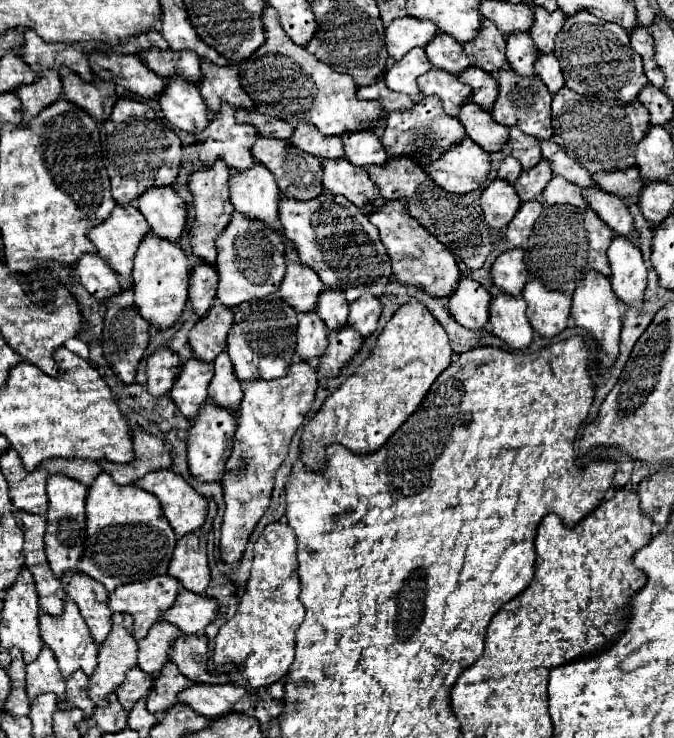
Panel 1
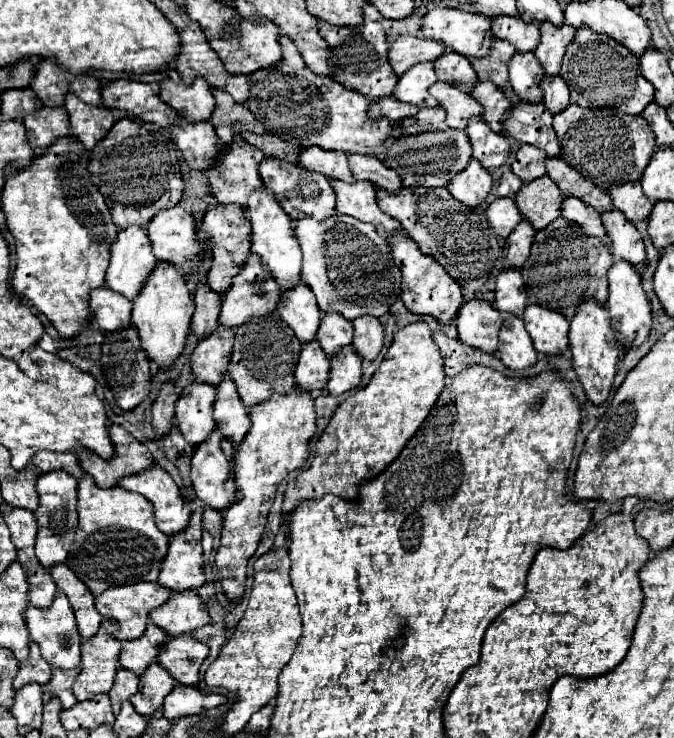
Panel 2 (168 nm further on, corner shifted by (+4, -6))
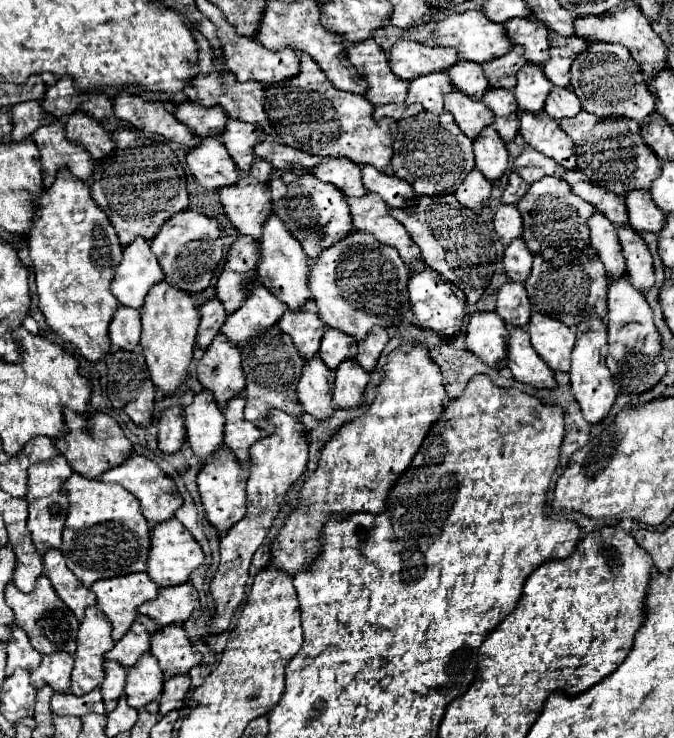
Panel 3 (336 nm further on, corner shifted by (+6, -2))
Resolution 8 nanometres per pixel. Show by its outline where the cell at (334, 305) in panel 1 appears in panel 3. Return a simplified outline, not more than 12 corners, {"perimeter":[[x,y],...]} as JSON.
{"perimeter":[[326,327],[320,357],[330,369],[356,357],[354,337]]}

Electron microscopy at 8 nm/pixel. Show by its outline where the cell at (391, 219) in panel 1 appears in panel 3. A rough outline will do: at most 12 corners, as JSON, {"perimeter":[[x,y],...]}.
{"perimeter":[[432,269],[408,281],[412,323],[460,331],[466,295]]}

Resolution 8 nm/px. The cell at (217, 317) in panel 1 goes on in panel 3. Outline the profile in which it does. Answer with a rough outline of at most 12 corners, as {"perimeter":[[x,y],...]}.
{"perimeter":[[218,333],[196,377],[220,407],[246,381],[240,349]]}

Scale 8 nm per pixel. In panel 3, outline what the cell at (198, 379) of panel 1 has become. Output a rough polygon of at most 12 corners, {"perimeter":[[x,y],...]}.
{"perimeter":[[210,391],[184,407],[186,441],[200,459],[220,449],[224,415]]}

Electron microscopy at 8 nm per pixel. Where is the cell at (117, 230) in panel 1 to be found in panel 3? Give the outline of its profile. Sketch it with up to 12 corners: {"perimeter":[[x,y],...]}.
{"perimeter":[[144,237],[122,251],[112,293],[140,309],[164,273]]}

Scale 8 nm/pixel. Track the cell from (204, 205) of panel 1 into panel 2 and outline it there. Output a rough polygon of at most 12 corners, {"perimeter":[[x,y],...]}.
{"perimeter":[[238,205],[212,207],[208,287],[226,293],[250,253],[250,221]]}

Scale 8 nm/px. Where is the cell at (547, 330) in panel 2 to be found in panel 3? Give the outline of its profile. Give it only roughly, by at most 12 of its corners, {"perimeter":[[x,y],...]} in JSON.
{"perimeter":[[534,313],[532,347],[550,369],[570,371],[574,329]]}

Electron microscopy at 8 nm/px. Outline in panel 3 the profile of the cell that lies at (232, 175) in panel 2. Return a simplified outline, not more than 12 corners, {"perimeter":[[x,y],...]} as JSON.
{"perimeter":[[270,161],[240,171],[218,189],[224,213],[242,235],[260,239],[272,213]]}

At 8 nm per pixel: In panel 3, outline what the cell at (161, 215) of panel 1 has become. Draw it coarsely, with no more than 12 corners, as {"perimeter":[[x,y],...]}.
{"perimeter":[[174,213],[150,241],[166,281],[210,285],[224,253],[218,223]]}

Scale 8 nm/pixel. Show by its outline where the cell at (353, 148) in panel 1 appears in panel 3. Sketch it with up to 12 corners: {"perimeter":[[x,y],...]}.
{"perimeter":[[362,165],[362,181],[390,207],[406,207],[416,197],[412,185]]}

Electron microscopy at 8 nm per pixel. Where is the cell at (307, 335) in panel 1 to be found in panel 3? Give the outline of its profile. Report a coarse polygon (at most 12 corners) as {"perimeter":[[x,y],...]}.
{"perimeter":[[308,359],[296,385],[304,411],[328,419],[334,411],[334,371]]}

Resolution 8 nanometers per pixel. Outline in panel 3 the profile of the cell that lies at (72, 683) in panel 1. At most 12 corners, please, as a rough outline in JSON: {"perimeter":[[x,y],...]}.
{"perimeter":[[46,655],[30,672],[34,688],[49,685],[56,693],[70,691],[74,657]]}

